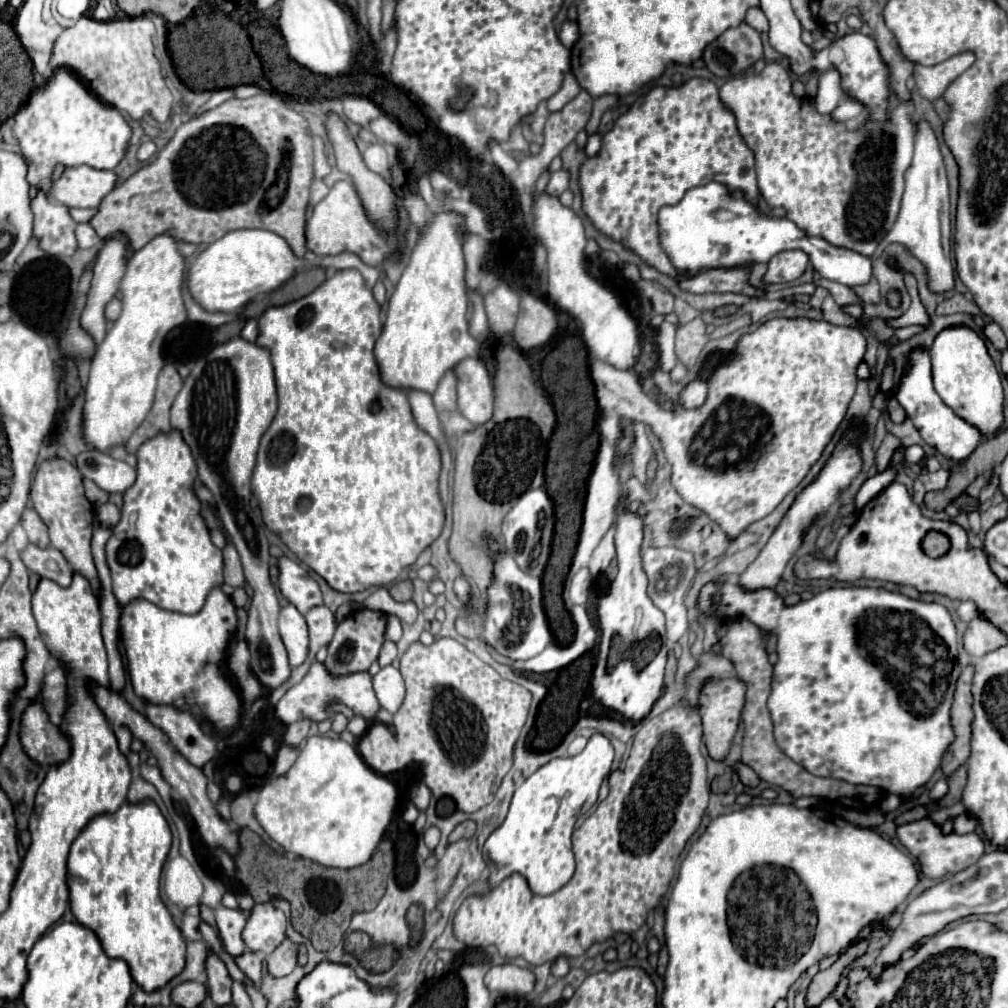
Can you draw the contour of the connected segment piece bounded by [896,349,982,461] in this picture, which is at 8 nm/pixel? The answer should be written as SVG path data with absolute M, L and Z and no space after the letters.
M924 349L912 351L910 357L908 357L908 365L910 365L910 371L902 377L900 391L896 393L898 403L906 409L908 417L912 419L914 427L920 431L920 435L924 437L926 443L930 443L932 447L936 447L944 457L948 457L952 461L964 461L964 459L968 459L972 455L972 451L982 441L978 429L972 427L972 425L968 425L964 419L960 419L948 405L944 405L944 401L940 399L940 395L934 391L928 351L924 351Z

